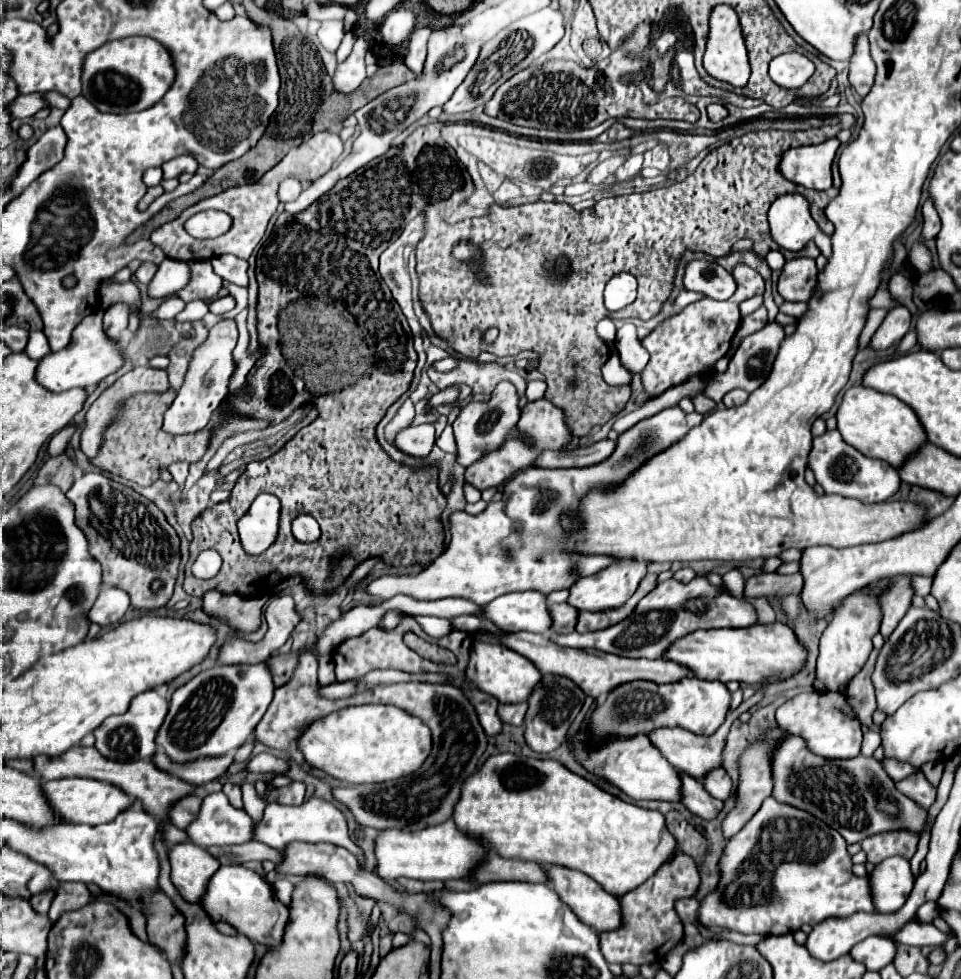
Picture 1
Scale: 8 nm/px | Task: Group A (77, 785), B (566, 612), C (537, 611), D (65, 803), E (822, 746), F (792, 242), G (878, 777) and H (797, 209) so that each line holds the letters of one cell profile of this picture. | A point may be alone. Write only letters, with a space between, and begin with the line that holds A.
A D
B
C
E
F H
G

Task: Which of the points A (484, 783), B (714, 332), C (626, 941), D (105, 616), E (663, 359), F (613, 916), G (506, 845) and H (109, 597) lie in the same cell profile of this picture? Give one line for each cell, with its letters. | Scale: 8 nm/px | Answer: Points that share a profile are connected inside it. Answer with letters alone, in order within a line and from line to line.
A G
B E
C
D H
F

